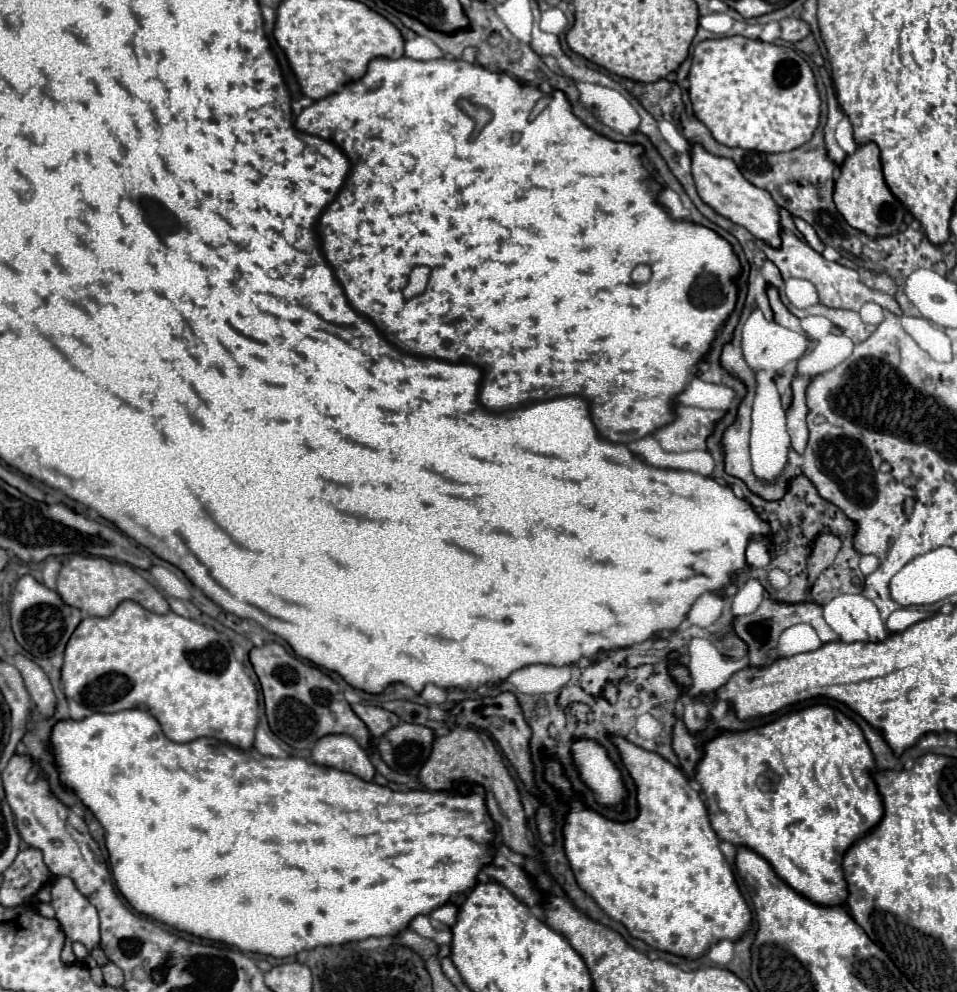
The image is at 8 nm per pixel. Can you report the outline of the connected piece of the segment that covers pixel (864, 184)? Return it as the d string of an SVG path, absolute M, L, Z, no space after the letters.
M870 142L858 146L856 152L844 160L844 164L840 166L840 178L836 180L834 188L834 204L852 228L868 234L870 238L892 236L898 230L898 224L904 222L906 208L900 204L900 200L894 198L884 182L880 150L876 144Z

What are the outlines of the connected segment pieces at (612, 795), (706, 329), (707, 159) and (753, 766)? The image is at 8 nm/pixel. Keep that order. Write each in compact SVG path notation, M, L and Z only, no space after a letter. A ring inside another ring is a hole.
M576 740L572 744L574 760L582 780L594 790L594 796L604 806L620 808L620 800L626 796L622 774L616 770L606 750L592 740Z
M376 58L368 64L366 74L360 80L348 82L340 92L334 92L312 106L304 108L294 120L300 132L332 140L342 152L352 160L346 184L340 188L334 202L320 216L316 224L316 234L320 236L320 246L326 262L332 266L334 276L344 288L350 306L368 318L384 334L384 338L406 354L438 358L446 362L472 364L482 370L482 386L478 400L490 412L504 412L520 406L528 406L542 400L552 400L558 396L582 396L592 412L592 422L600 438L630 444L634 440L652 434L656 428L674 420L672 398L682 392L682 388L694 378L698 360L708 352L716 330L726 322L734 310L738 290L732 282L740 274L740 262L732 252L732 246L720 238L710 228L672 220L658 204L656 194L662 188L654 178L648 176L640 162L642 146L632 146L626 142L612 142L594 130L586 128L570 110L570 104L562 92L554 96L544 94L538 86L522 86L508 74L494 74L488 68L468 64L464 60L438 58L430 62L418 62L412 58ZM460 98L470 98L492 112L492 120L482 128L474 140L470 134L474 122L458 108ZM638 264L648 264L652 268L652 278L646 284L634 284L630 272ZM414 266L428 266L432 270L430 282L424 294L410 300L402 298L402 278L404 286L408 274Z
M702 146L692 148L692 176L696 182L698 196L720 216L732 220L734 224L746 228L756 240L766 242L772 248L778 248L782 244L780 238L780 208L772 200L770 192L756 188L750 184L738 170L738 166L730 158L720 158L710 152L706 152Z
M814 704L758 728L720 732L702 750L704 756L694 778L702 786L718 838L758 852L788 886L812 902L824 906L844 904L848 896L842 876L844 852L882 818L882 800L872 780L874 758L860 726L828 704Z

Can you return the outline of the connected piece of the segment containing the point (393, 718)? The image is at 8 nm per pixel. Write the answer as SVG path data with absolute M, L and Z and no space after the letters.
M363 702L352 704L352 710L366 722L368 730L376 736L382 738L382 734L386 734L390 728L400 724L400 718L394 712L388 712L380 706L368 705Z

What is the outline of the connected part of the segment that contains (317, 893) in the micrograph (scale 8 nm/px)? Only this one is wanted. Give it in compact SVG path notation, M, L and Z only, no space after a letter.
M138 708L122 710L122 712L114 712L114 714L98 714L98 712L94 712L94 714L90 714L90 716L82 718L82 720L72 720L72 718L58 720L52 726L52 732L50 732L50 738L48 738L48 750L54 754L54 762L56 762L58 772L60 772L60 784L66 786L68 790L72 790L82 800L82 804L96 816L96 820L102 824L102 828L106 830L106 848L108 848L108 854L110 854L110 866L112 866L112 874L114 874L114 883L123 899L136 912L140 912L144 916L156 918L156 920L160 920L160 922L164 922L164 924L168 924L172 928L190 932L190 934L200 936L200 938L218 940L218 942L224 942L224 944L230 944L230 946L238 946L244 952L258 952L258 954L264 954L264 956L286 958L286 956L294 956L294 954L298 954L302 950L312 950L312 948L316 948L320 944L322 946L332 946L332 944L344 944L344 942L352 942L352 940L364 940L364 938L370 938L370 936L378 936L378 938L380 936L394 936L400 930L404 930L414 916L418 916L418 914L430 914L438 906L446 904L452 894L462 894L464 890L470 890L476 884L478 870L484 864L488 864L492 860L492 854L494 854L494 848L492 848L494 834L490 832L494 828L494 822L492 822L492 818L486 812L486 806L484 806L484 790L480 786L474 786L474 790L468 796L460 796L456 792L454 794L448 794L448 792L428 792L428 790L394 792L394 790L390 790L386 786L378 786L374 782L364 782L358 776L348 774L348 772L340 772L336 768L308 764L302 758L290 758L290 756L288 758L270 758L270 756L258 754L258 750L254 750L254 748L250 748L250 750L238 750L238 748L234 748L230 744L224 744L224 742L218 742L214 738L198 738L198 740L192 740L192 742L186 742L186 744L178 744L178 742L170 742L162 734L162 730L158 726L158 720L152 714L148 714L146 710L138 710Z

